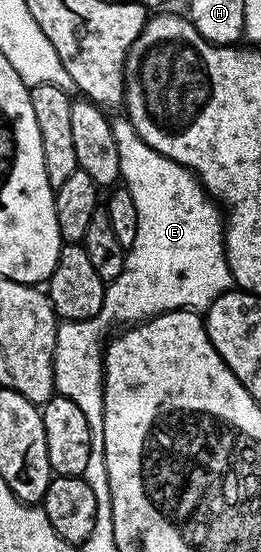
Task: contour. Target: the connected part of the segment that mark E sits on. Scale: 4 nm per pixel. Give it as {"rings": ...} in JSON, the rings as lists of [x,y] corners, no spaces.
{"rings":[[[127,118],[112,120],[114,142],[118,142],[118,162],[120,180],[127,188],[130,198],[134,198],[134,207],[138,209],[138,234],[134,234],[134,246],[127,249],[122,274],[114,278],[112,284],[104,289],[104,301],[98,319],[60,320],[56,326],[54,338],[54,382],[56,392],[68,396],[93,422],[102,416],[102,387],[104,384],[104,357],[102,340],[100,344],[100,323],[132,326],[137,322],[160,316],[163,312],[181,310],[206,310],[223,292],[233,287],[228,259],[224,253],[224,225],[222,212],[211,196],[205,192],[200,181],[193,176],[189,168],[158,154],[134,130]]]}

